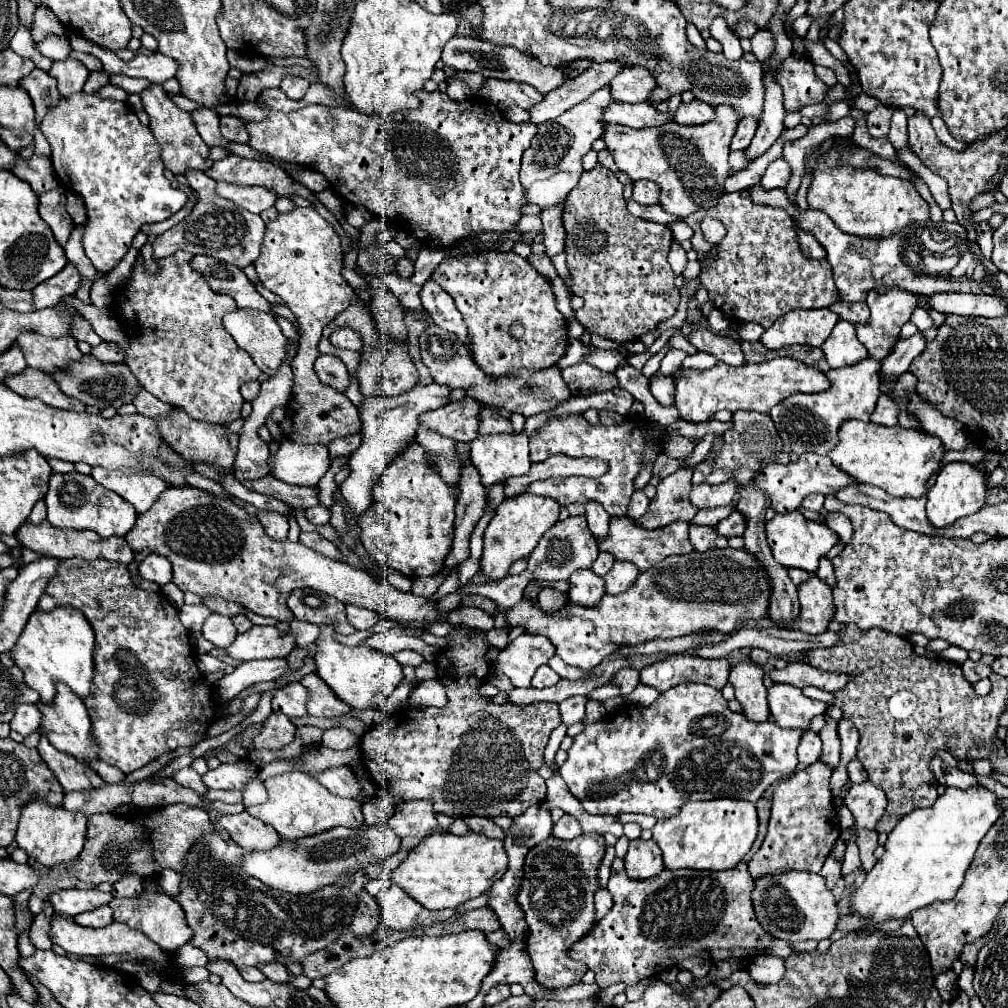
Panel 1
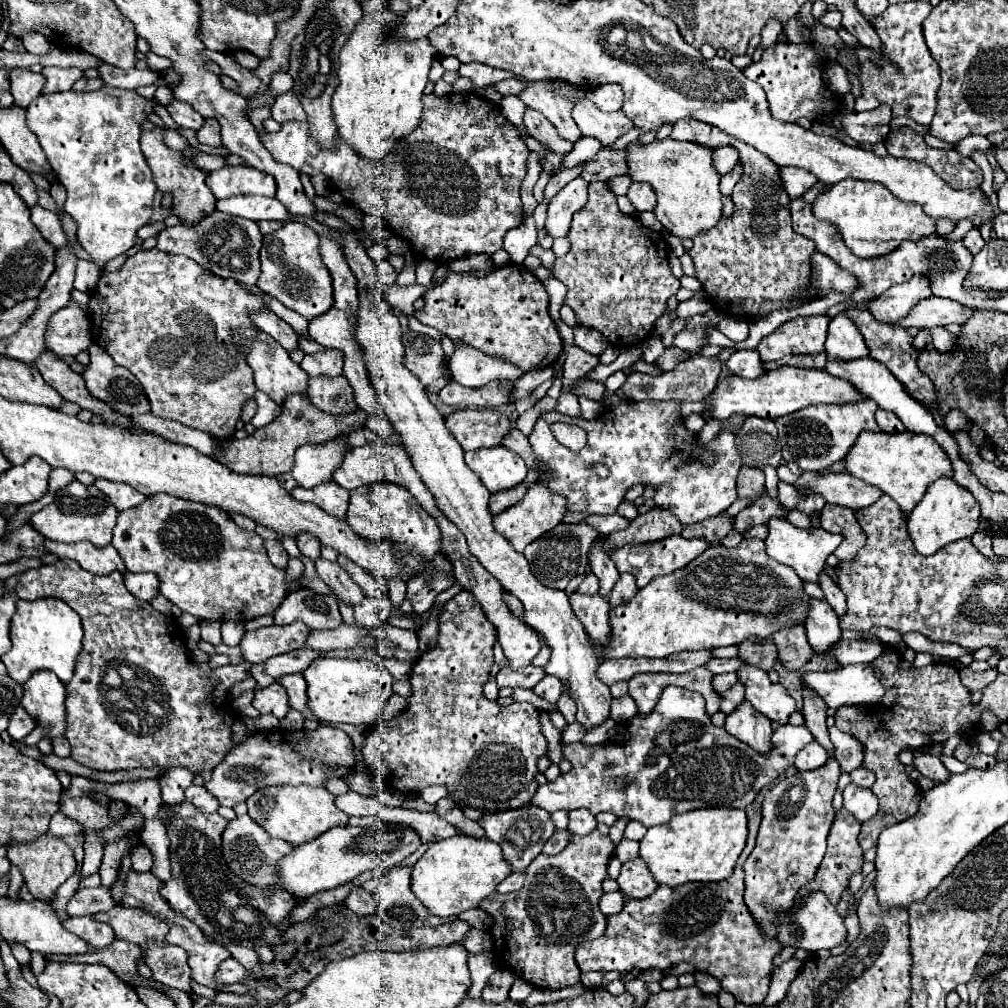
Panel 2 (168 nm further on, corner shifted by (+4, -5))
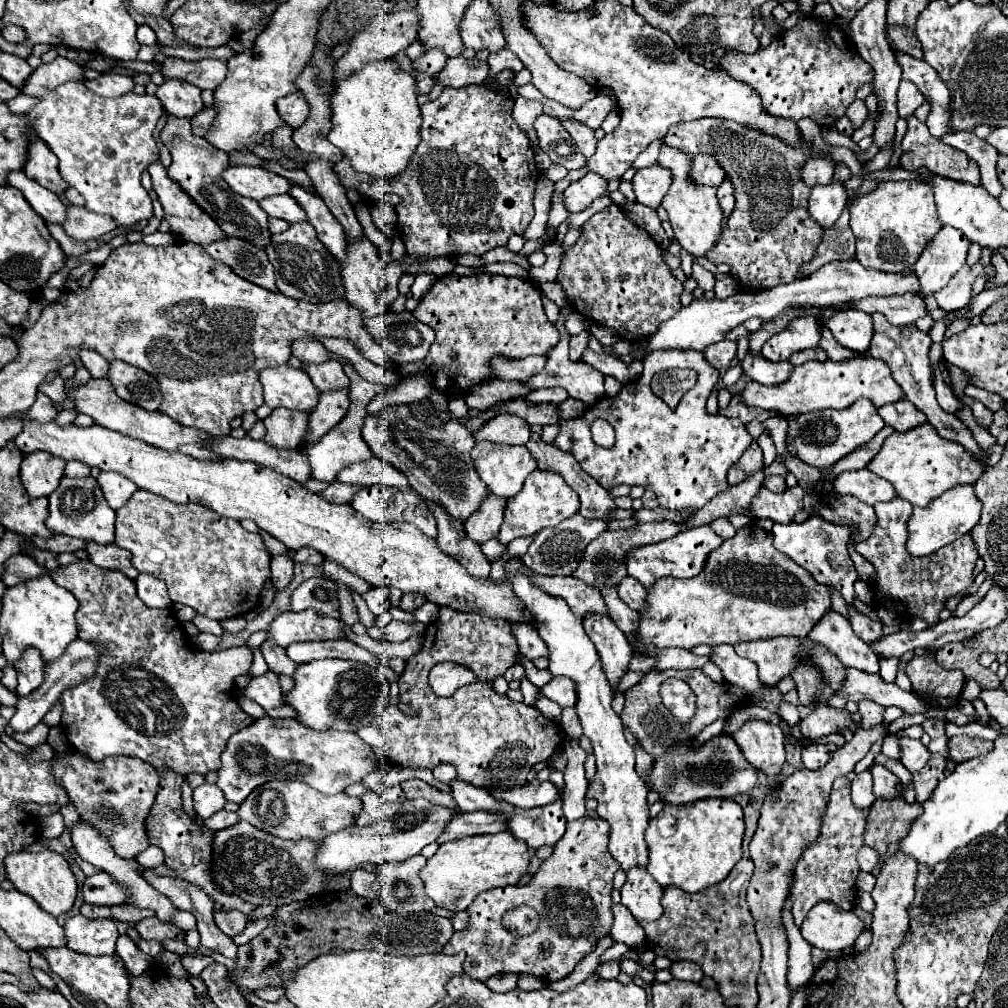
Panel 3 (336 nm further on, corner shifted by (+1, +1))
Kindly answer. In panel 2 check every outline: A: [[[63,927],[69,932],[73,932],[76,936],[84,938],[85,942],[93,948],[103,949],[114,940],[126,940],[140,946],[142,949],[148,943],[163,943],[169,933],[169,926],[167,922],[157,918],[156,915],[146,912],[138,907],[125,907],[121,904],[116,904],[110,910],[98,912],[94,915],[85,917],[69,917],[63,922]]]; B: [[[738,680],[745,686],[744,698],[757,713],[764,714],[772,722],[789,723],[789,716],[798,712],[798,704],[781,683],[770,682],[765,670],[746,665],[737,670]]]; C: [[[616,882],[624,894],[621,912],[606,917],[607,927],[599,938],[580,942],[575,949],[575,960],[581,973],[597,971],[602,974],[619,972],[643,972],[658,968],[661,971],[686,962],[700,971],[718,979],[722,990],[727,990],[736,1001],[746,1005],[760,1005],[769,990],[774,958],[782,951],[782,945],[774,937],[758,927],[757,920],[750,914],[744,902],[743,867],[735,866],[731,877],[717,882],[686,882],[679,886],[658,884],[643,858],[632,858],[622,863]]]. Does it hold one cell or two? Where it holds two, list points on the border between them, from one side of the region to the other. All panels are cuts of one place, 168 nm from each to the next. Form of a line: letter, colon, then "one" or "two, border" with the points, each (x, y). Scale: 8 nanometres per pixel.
A: two, border (92, 917), (106, 923), (112, 929), (116, 938)
B: one
C: two, border (658, 884), (646, 897), (625, 896)

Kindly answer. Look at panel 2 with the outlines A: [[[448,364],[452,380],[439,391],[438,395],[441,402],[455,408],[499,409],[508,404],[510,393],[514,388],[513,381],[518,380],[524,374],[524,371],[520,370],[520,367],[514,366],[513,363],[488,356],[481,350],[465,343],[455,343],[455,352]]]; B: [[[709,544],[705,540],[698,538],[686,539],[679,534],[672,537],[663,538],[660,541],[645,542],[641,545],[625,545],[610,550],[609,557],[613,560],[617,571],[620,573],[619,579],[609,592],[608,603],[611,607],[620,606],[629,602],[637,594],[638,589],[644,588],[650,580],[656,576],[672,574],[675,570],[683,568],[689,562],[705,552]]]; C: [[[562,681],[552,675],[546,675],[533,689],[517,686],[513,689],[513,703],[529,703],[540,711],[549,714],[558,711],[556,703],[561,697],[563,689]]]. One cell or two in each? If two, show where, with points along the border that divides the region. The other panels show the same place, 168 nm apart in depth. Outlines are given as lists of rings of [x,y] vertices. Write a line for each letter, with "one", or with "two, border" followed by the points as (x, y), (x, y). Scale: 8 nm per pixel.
A: two, border (452, 379), (470, 387), (484, 385), (492, 380), (512, 381)
B: two, border (620, 573), (630, 573), (638, 588)
C: two, border (531, 690), (538, 696), (555, 704)

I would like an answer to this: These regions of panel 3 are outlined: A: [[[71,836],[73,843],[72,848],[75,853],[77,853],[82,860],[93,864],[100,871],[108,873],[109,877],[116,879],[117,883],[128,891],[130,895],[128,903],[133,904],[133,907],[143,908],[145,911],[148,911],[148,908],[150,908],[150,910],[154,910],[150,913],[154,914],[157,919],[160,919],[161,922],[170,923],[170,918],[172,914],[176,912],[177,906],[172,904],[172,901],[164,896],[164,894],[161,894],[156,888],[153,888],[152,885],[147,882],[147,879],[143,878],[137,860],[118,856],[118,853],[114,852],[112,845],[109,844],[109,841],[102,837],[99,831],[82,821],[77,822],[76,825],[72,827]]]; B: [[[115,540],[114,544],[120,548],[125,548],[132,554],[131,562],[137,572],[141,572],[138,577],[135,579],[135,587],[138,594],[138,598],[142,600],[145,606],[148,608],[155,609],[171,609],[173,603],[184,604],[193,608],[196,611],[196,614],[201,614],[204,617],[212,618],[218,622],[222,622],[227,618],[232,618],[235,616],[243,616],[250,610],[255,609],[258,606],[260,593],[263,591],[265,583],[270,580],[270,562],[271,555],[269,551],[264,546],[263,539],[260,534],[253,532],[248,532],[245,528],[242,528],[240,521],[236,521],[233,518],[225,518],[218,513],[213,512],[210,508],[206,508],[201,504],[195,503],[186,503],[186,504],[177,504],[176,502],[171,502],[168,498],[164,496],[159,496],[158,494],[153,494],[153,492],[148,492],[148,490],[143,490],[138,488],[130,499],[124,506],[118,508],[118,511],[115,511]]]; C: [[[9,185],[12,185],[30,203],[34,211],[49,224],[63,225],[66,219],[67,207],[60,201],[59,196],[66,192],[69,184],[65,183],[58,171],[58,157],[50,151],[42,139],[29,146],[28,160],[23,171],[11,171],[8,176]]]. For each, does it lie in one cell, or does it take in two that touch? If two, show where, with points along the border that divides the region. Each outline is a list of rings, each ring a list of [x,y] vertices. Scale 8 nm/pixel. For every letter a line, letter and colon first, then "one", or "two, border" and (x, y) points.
A: one
B: two, border (141, 573), (148, 573), (157, 577), (166, 587), (172, 603)
C: two, border (22, 171), (40, 184), (58, 196)

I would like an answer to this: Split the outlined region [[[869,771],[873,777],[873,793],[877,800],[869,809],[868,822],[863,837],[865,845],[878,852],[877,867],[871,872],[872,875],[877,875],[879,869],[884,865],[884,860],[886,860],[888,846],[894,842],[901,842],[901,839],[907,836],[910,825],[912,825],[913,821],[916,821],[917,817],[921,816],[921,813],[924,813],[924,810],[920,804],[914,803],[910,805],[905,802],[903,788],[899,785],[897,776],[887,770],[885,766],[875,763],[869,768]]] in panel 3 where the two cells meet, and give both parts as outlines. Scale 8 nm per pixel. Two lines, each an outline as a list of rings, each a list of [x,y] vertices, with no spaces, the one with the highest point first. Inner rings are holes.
[[[873,764],[869,768],[873,777],[873,793],[877,799],[894,800],[899,796],[897,776],[887,770],[885,766],[880,764]]]
[[[898,785],[899,796],[894,800],[877,799],[869,809],[868,822],[863,837],[865,845],[878,852],[877,867],[872,875],[877,875],[886,860],[888,846],[894,842],[901,842],[907,836],[909,827],[917,817],[924,813],[923,806],[905,802],[903,788]]]

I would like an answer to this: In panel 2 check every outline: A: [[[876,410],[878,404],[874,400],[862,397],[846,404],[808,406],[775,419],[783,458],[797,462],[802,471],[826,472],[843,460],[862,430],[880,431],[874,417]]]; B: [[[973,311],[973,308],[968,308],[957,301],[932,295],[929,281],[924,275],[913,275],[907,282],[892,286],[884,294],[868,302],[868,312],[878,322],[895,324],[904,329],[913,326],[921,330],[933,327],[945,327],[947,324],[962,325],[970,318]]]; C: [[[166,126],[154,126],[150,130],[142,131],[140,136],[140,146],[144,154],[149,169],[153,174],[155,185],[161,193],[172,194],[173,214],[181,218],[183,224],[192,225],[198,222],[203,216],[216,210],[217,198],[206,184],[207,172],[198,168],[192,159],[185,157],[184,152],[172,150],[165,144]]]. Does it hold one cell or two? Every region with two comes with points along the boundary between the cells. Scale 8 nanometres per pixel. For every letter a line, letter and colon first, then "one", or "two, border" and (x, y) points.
A: one
B: two, border (931, 295), (921, 299), (898, 324)
C: one

